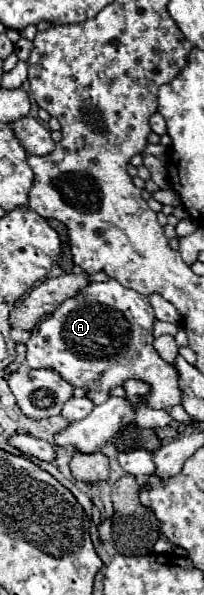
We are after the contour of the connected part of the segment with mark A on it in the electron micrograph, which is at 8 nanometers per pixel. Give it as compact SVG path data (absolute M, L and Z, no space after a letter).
M117 280L91 282L77 296L65 300L53 312L49 320L43 320L39 324L37 334L33 334L27 342L27 364L31 368L53 368L75 388L79 386L89 388L87 396L95 404L105 402L109 398L109 390L115 386L121 386L127 378L139 378L151 384L151 396L147 404L151 408L171 410L175 404L181 404L181 392L177 386L177 370L169 366L167 362L163 362L153 350L151 346L153 344L153 336L151 336L153 322L155 322L155 316L153 316L153 308L147 296L141 296L135 290L121 286Z

